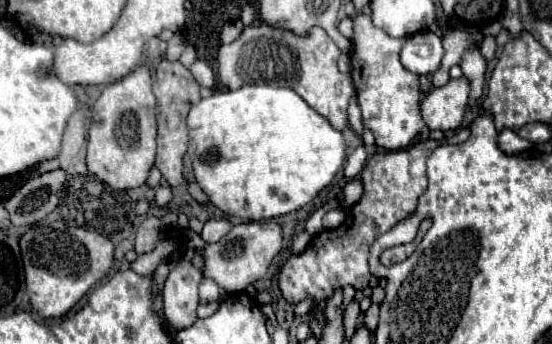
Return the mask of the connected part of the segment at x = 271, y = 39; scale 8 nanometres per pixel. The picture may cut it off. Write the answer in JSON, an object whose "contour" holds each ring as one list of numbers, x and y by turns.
{"contour":[[259,24,247,26,235,42,219,48,217,72,219,82,229,90,237,90,245,84,273,84,277,88,293,88,315,112,321,112,321,116,325,116,333,128,343,132,349,126,347,106,349,98,355,94,355,86,349,74,339,72,339,54,339,48,321,28,313,28,307,38,299,38,293,32]]}

